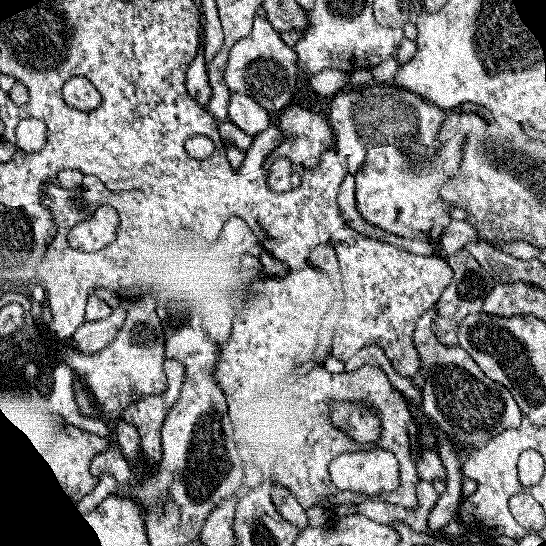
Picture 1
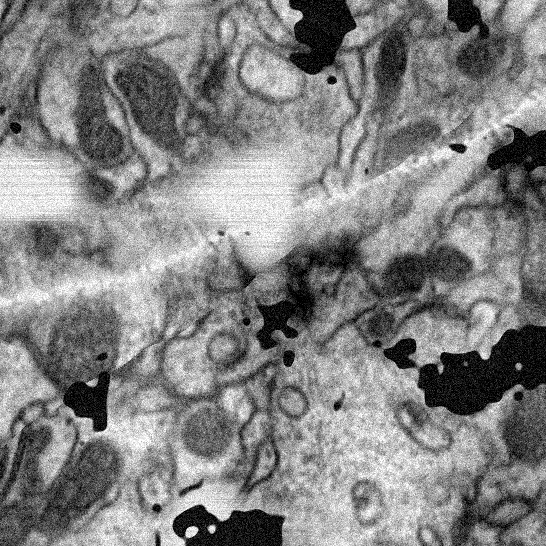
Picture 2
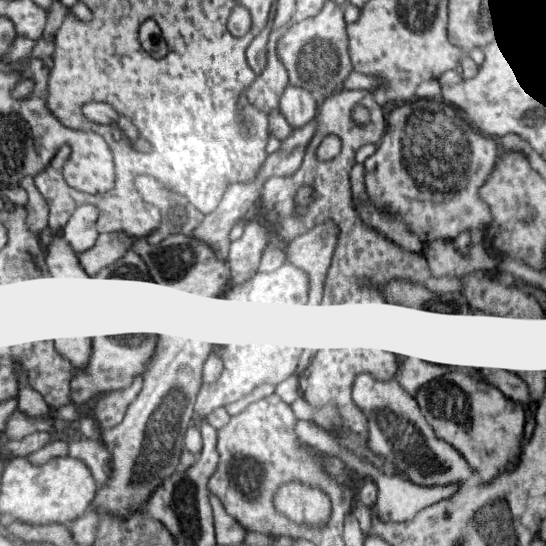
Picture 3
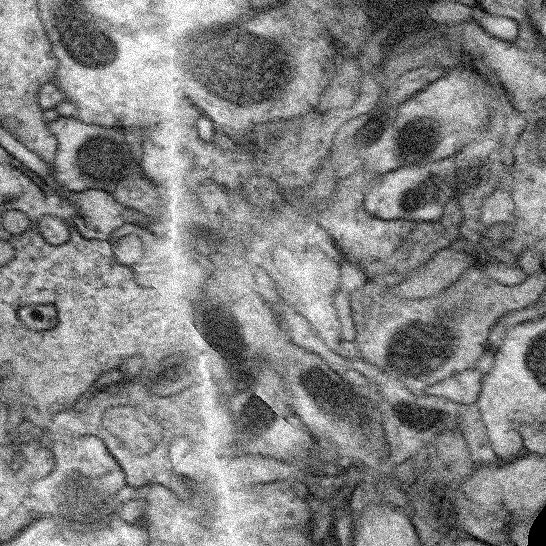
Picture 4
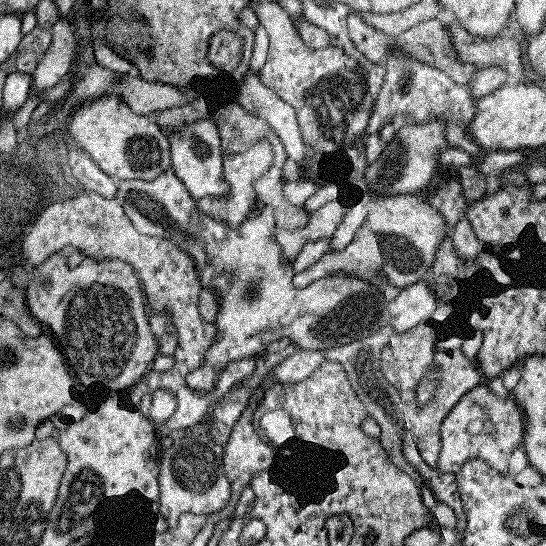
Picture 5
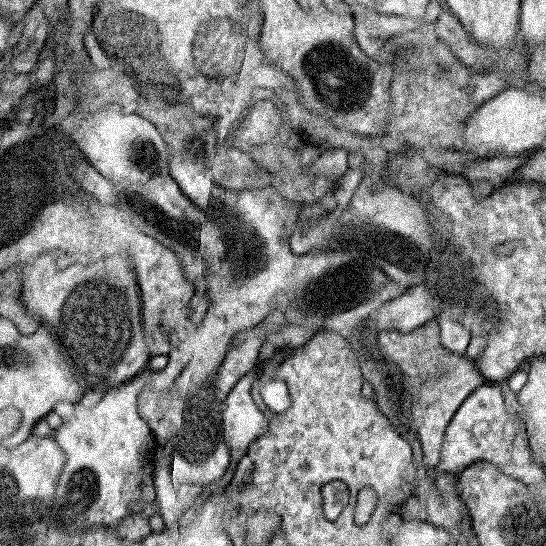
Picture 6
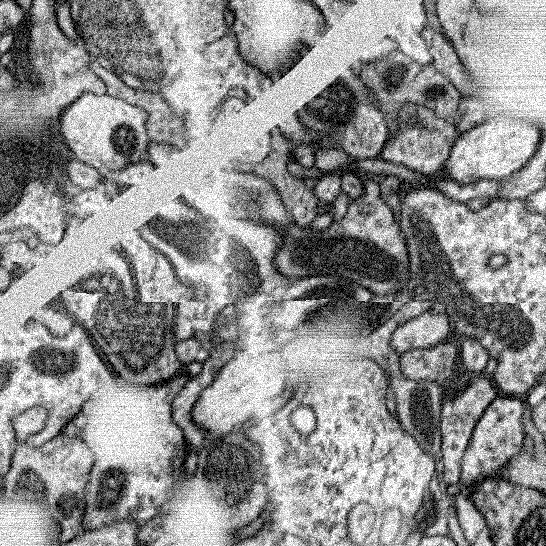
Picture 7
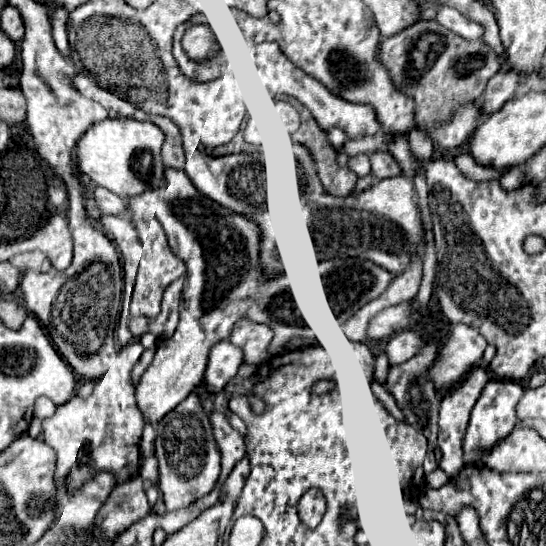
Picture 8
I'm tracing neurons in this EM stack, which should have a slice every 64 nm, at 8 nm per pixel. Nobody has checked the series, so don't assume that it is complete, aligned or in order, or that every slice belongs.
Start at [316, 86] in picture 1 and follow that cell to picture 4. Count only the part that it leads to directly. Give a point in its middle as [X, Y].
[132, 137]

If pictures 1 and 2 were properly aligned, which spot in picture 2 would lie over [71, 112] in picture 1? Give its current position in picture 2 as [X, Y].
[390, 490]

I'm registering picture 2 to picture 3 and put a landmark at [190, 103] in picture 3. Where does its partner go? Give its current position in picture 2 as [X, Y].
[342, 435]

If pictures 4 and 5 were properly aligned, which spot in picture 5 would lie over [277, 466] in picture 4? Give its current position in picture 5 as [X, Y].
[460, 233]

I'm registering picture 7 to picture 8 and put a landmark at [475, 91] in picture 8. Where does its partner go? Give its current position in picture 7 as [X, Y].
[439, 119]

